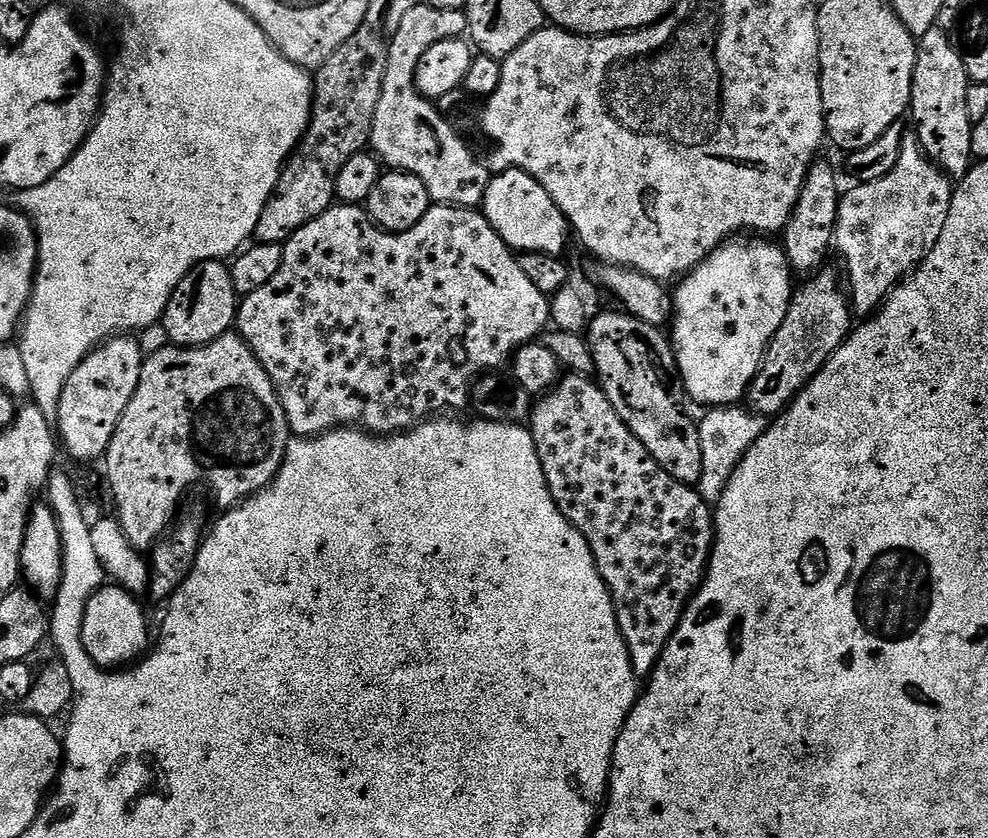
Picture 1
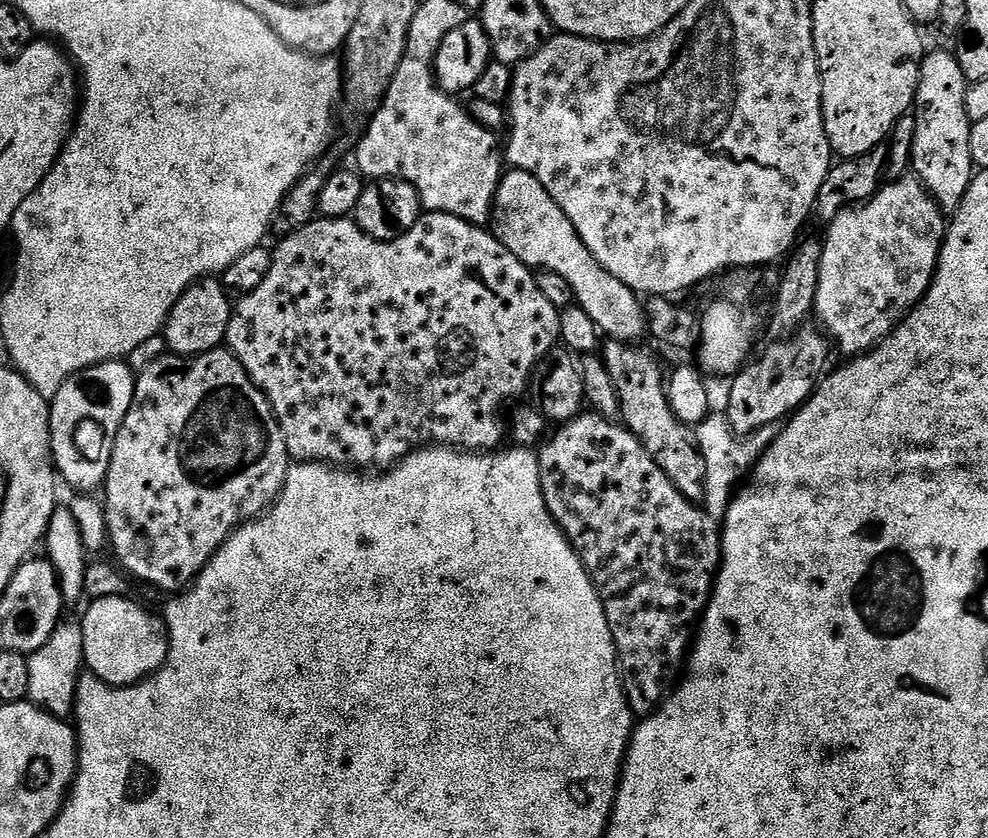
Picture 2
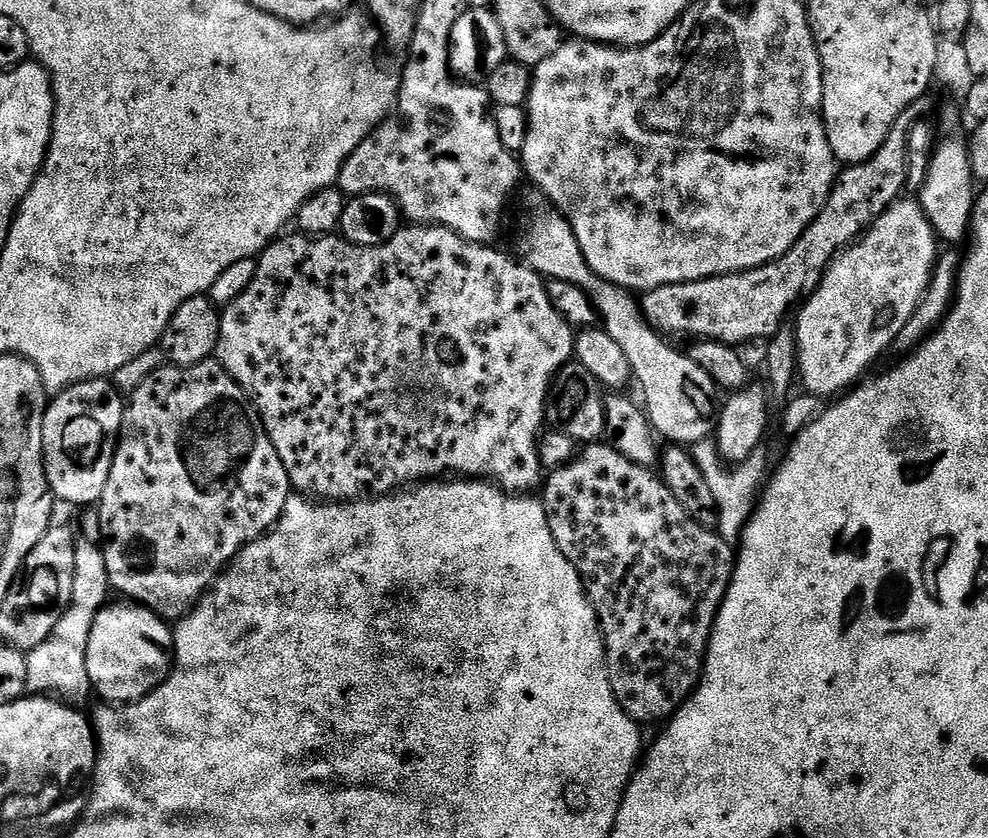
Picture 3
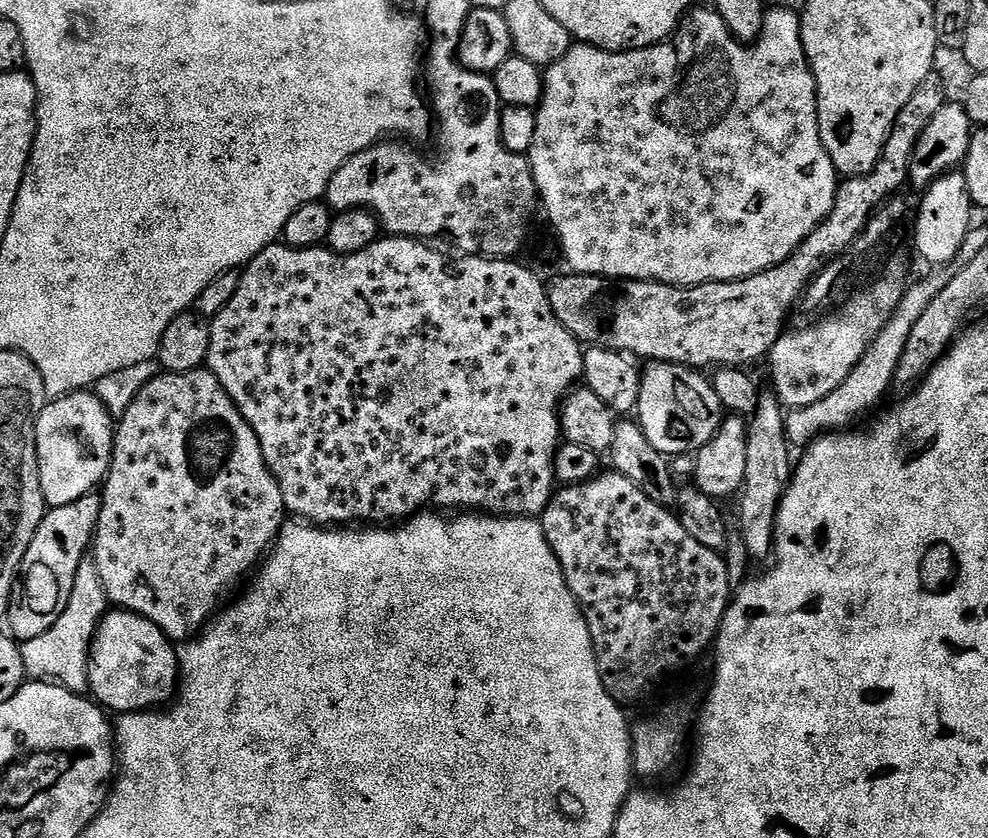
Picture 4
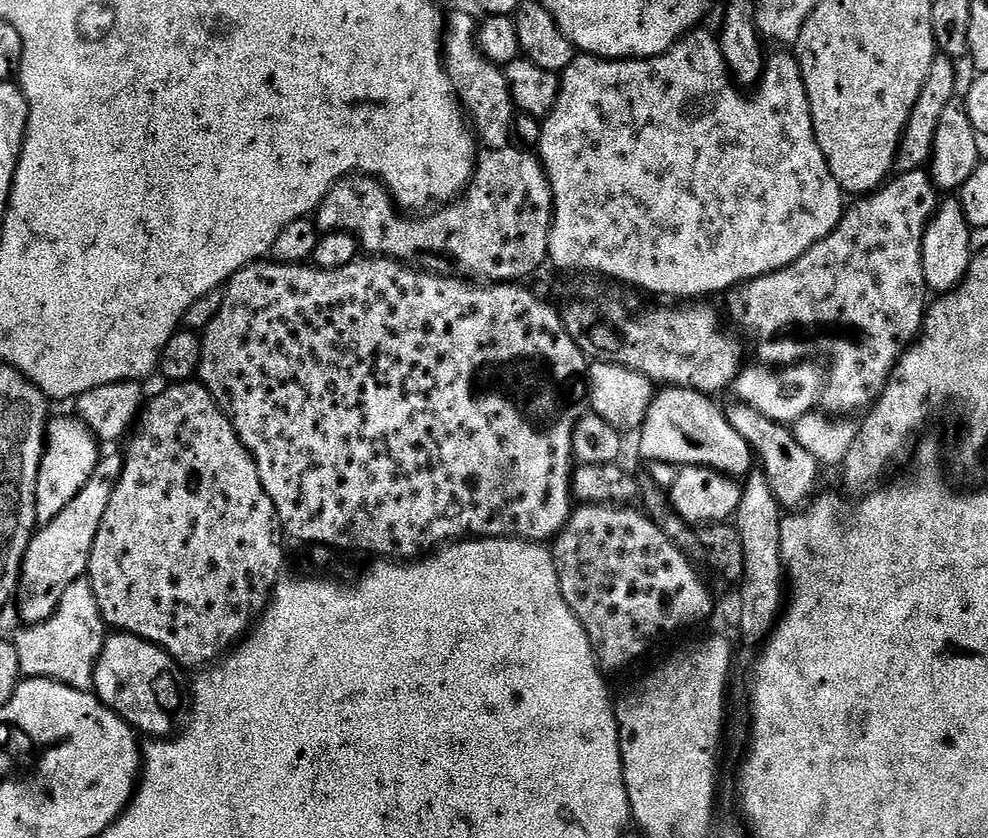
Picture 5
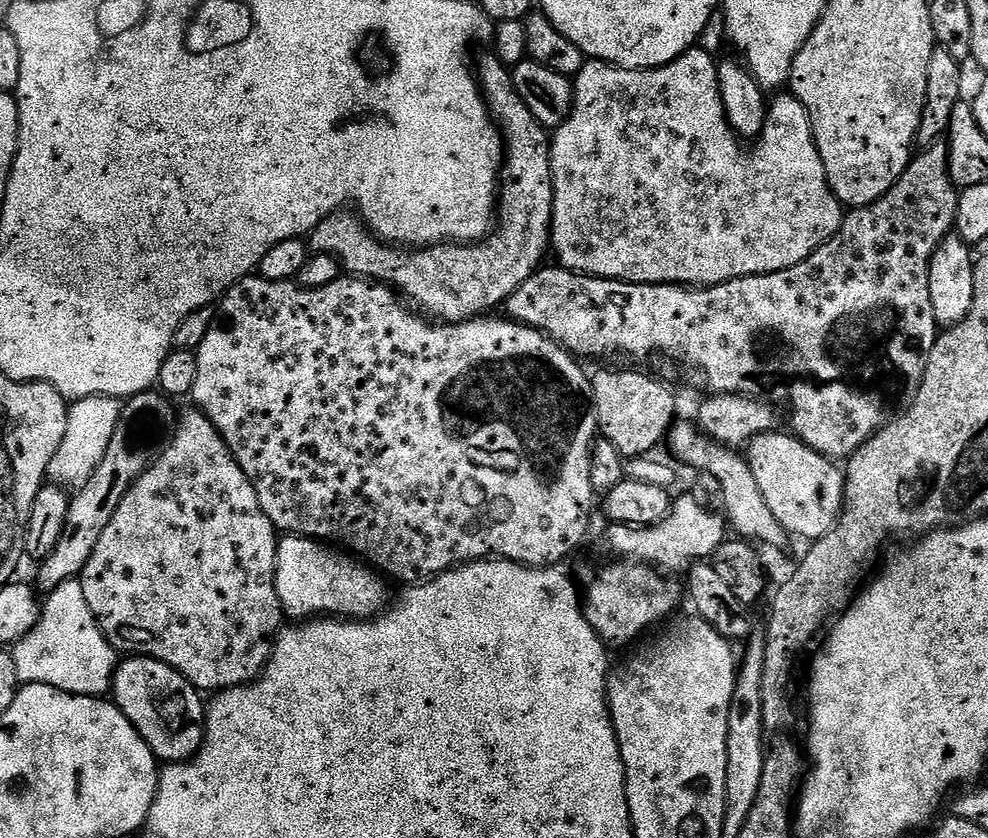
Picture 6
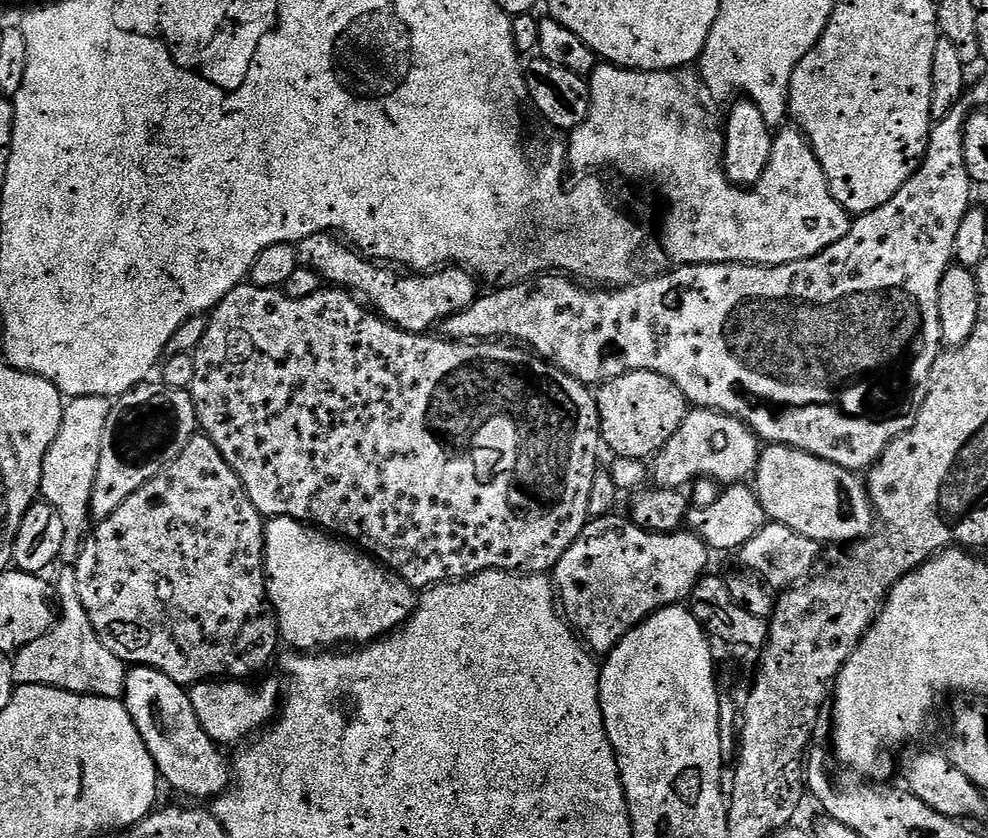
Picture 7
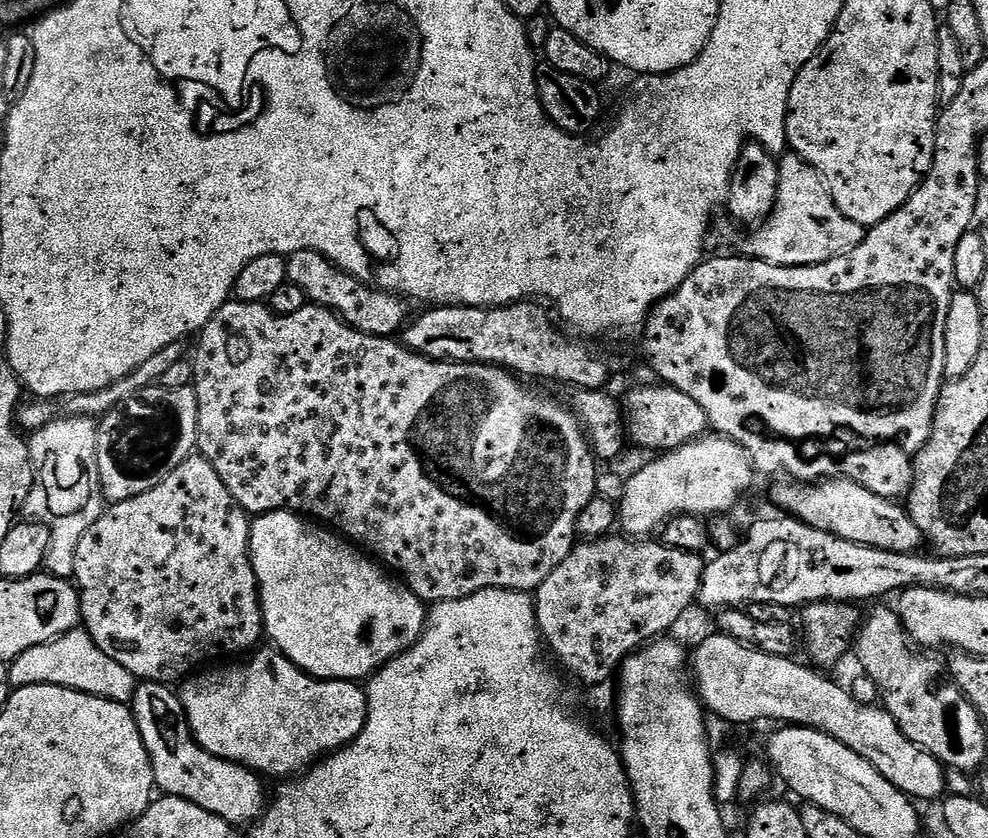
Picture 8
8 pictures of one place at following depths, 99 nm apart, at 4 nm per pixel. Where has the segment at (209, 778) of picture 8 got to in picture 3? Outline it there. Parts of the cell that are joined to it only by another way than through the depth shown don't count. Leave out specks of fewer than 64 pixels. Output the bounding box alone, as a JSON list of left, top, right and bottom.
[86,603,174,702]

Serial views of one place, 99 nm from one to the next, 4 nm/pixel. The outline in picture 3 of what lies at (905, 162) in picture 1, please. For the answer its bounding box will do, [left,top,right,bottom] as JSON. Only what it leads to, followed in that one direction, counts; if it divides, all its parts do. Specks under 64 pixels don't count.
[794,198,938,398]

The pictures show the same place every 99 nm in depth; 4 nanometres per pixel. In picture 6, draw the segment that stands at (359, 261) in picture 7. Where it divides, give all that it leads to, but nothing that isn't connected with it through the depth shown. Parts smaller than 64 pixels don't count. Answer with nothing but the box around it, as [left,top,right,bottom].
[310,54,554,324]

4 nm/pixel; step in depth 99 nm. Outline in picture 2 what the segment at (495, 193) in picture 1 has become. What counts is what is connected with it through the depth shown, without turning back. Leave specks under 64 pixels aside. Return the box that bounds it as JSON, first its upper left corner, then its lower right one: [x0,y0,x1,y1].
[490,170,646,342]

